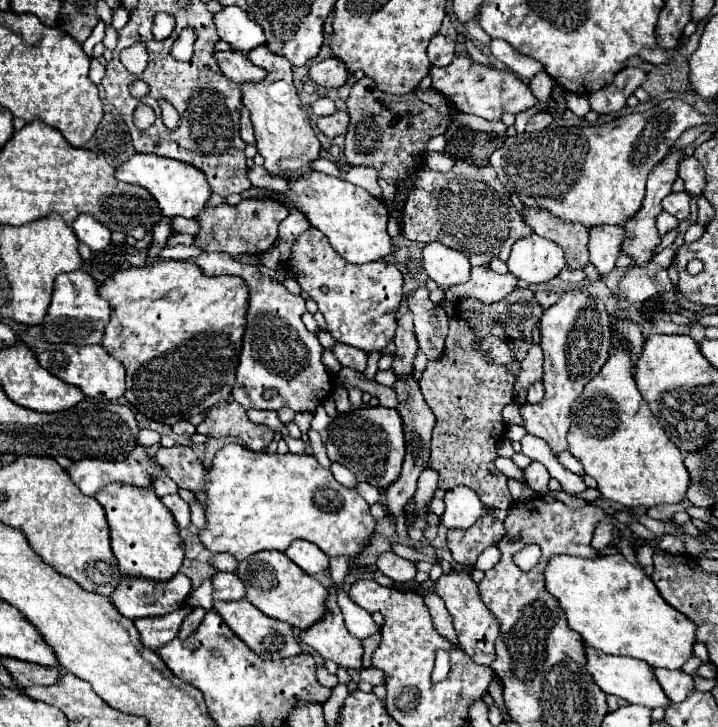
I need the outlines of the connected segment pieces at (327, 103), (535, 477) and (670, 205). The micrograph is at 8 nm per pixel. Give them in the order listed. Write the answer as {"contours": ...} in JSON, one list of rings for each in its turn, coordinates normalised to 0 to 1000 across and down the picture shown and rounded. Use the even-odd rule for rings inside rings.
{"contours":[[[[443,135],[437,143],[435,143],[435,154],[440,160],[460,160],[468,154],[468,143],[460,138],[460,135]]],[[[741,635],[733,646],[733,666],[738,671],[744,671],[747,677],[758,677],[763,674],[763,646],[752,638],[752,635]]],[[[947,264],[947,267],[930,267],[925,275],[922,275],[922,286],[942,297],[944,303],[955,303],[958,294],[961,294],[961,270],[955,264]]]]}

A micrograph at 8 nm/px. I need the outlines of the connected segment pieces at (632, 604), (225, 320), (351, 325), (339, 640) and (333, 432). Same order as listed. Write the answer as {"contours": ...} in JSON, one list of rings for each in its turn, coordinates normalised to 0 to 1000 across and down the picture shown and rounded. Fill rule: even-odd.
{"contours":[[[[866,762],[805,768],[805,765],[772,765],[758,781],[760,812],[780,828],[791,861],[811,875],[811,880],[844,900],[866,900],[903,911],[908,919],[950,919],[950,913],[964,902],[969,861],[944,839],[939,839],[925,823],[919,823],[916,809],[897,790],[897,781],[877,776]]],[[[217,358],[209,360],[198,369],[175,369],[167,371],[164,377],[156,377],[153,382],[148,382],[148,388],[142,388],[142,393],[136,396],[136,404],[142,410],[148,410],[156,421],[156,435],[153,443],[145,454],[145,465],[142,465],[142,476],[148,479],[150,487],[156,487],[162,495],[167,495],[175,506],[175,542],[173,547],[203,575],[226,580],[226,583],[245,583],[251,578],[262,578],[265,572],[281,569],[290,561],[295,561],[304,553],[315,553],[320,545],[320,536],[326,531],[326,517],[329,517],[329,503],[331,503],[331,490],[334,490],[334,479],[337,479],[337,459],[343,454],[343,418],[345,418],[345,396],[343,388],[331,380],[284,380],[281,371],[267,363],[265,358]]],[[[429,314],[407,336],[401,369],[418,396],[443,418],[443,426],[451,432],[454,451],[468,470],[487,473],[507,484],[532,484],[549,465],[552,426],[560,413],[560,377],[549,363],[535,358],[487,363],[462,344],[454,325]],[[448,393],[457,393],[457,402],[448,402]]],[[[468,809],[457,812],[454,845],[426,869],[418,869],[418,880],[437,891],[451,908],[460,905],[479,919],[504,919],[504,883],[493,878],[479,858],[476,839],[468,828]]],[[[529,558],[471,569],[457,583],[454,624],[460,635],[471,635],[490,646],[499,663],[513,663],[526,674],[538,674],[560,646],[563,591],[557,589],[557,572],[529,569]]]]}

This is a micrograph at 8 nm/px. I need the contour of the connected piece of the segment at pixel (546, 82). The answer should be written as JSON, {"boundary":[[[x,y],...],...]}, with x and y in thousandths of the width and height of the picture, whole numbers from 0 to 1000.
{"boundary":[[[749,99],[749,102],[738,110],[738,124],[744,127],[744,132],[747,132],[752,140],[763,140],[772,116],[774,116],[774,113],[772,113],[760,99]]]}

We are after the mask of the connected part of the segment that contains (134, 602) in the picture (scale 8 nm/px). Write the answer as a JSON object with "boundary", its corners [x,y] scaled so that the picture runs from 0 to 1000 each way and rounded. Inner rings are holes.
{"boundary":[[[245,790],[237,801],[203,801],[203,795],[170,795],[153,828],[173,850],[228,847],[248,839],[265,817],[265,795]]]}

